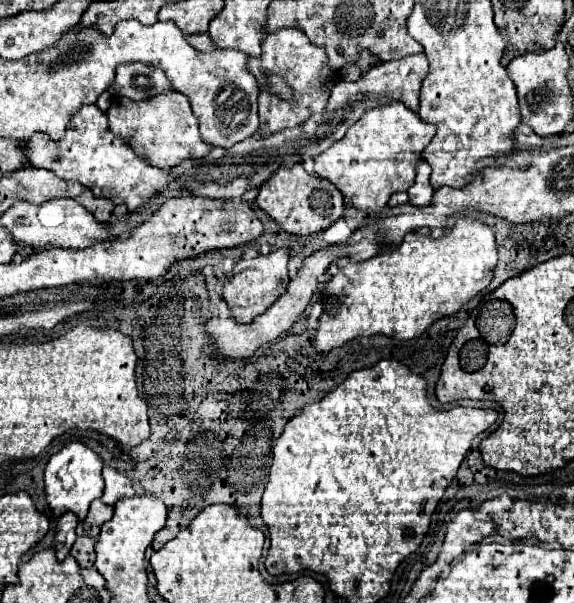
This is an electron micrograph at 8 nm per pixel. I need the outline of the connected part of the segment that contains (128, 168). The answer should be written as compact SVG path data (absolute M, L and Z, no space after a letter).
M95 104L83 106L71 116L65 138L55 142L49 140L49 136L31 136L25 142L25 156L29 156L29 164L33 168L45 168L63 180L81 182L91 188L95 196L125 202L129 210L137 210L171 182L171 176L165 170L151 166L147 160L137 156L123 138L111 134L105 112L101 112Z

